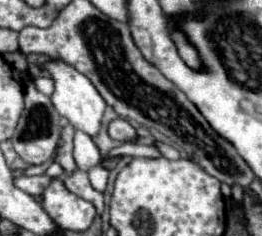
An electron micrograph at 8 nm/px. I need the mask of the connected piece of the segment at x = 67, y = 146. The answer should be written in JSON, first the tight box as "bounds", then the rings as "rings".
{"bounds":[55,127,77,175],"rings":[[[65,127],[63,129],[63,139],[61,139],[61,145],[57,147],[57,157],[55,161],[63,167],[63,175],[71,175],[75,169],[77,169],[77,163],[73,159],[73,127]]]}

